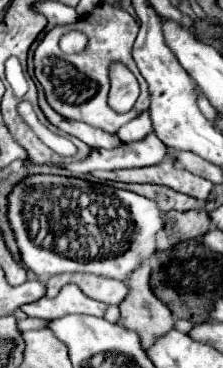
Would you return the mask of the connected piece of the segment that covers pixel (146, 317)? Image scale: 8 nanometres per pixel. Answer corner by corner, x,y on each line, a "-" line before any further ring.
145,260
127,280
129,294
121,302
121,324
125,328
137,330
141,334
145,350
151,348
157,338
171,332
175,318
171,310
153,294
151,284
151,264

